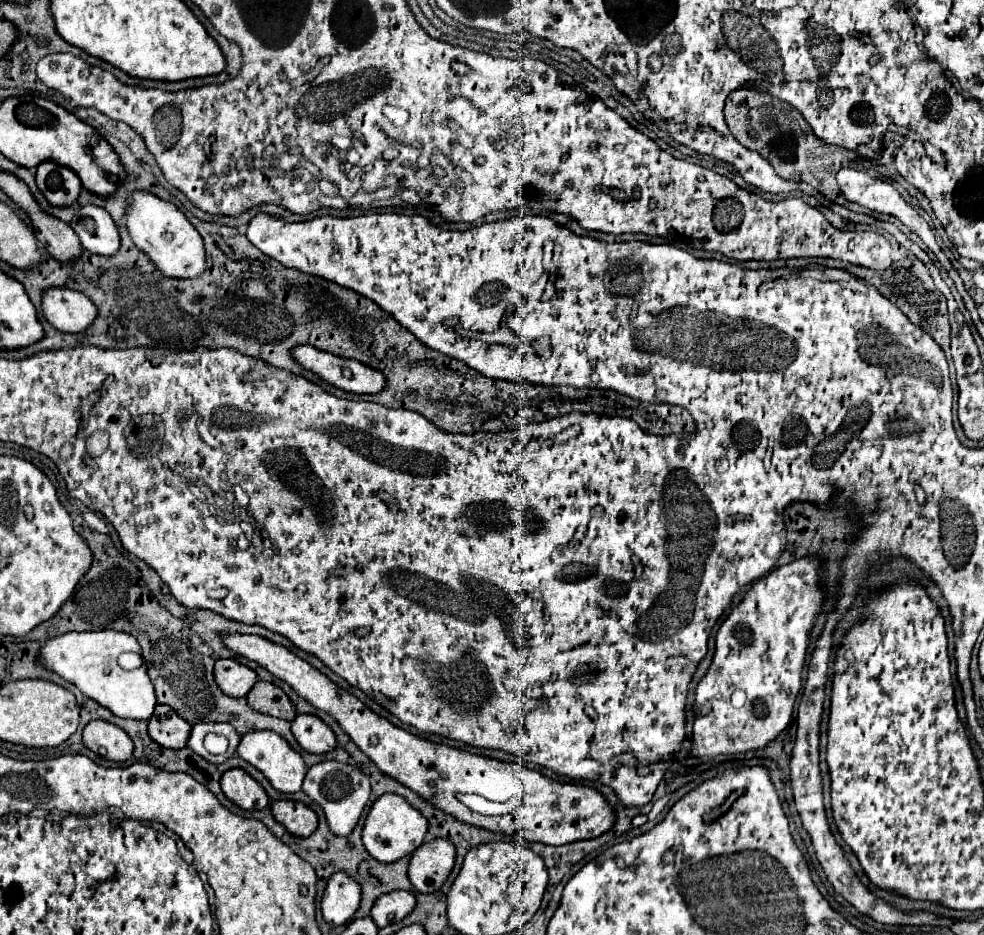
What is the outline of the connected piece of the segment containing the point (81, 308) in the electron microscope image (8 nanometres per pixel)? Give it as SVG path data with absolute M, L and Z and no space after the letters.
M50 288L42 298L42 312L60 332L84 332L98 316L98 308L82 292Z

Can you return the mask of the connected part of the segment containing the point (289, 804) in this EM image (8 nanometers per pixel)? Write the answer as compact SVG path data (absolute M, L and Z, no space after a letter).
M296 800L272 802L272 814L294 836L310 836L318 826L318 816L306 804Z

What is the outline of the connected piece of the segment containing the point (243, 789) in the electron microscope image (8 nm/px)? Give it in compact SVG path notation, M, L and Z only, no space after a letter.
M232 768L224 772L220 786L226 798L244 810L262 810L270 802L266 790L242 768Z

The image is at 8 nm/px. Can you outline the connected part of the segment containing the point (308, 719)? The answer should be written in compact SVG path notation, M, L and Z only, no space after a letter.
M300 714L292 722L292 732L300 746L314 754L324 754L336 748L336 734L314 714Z

